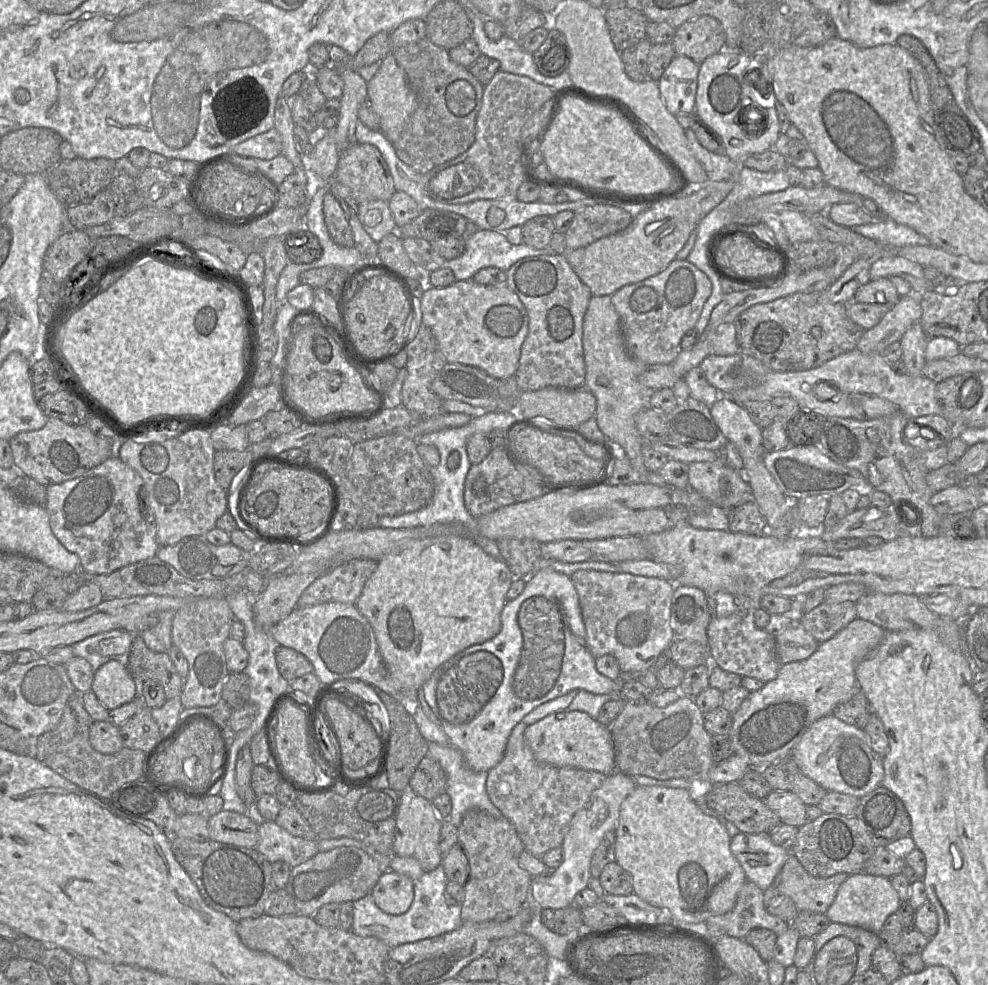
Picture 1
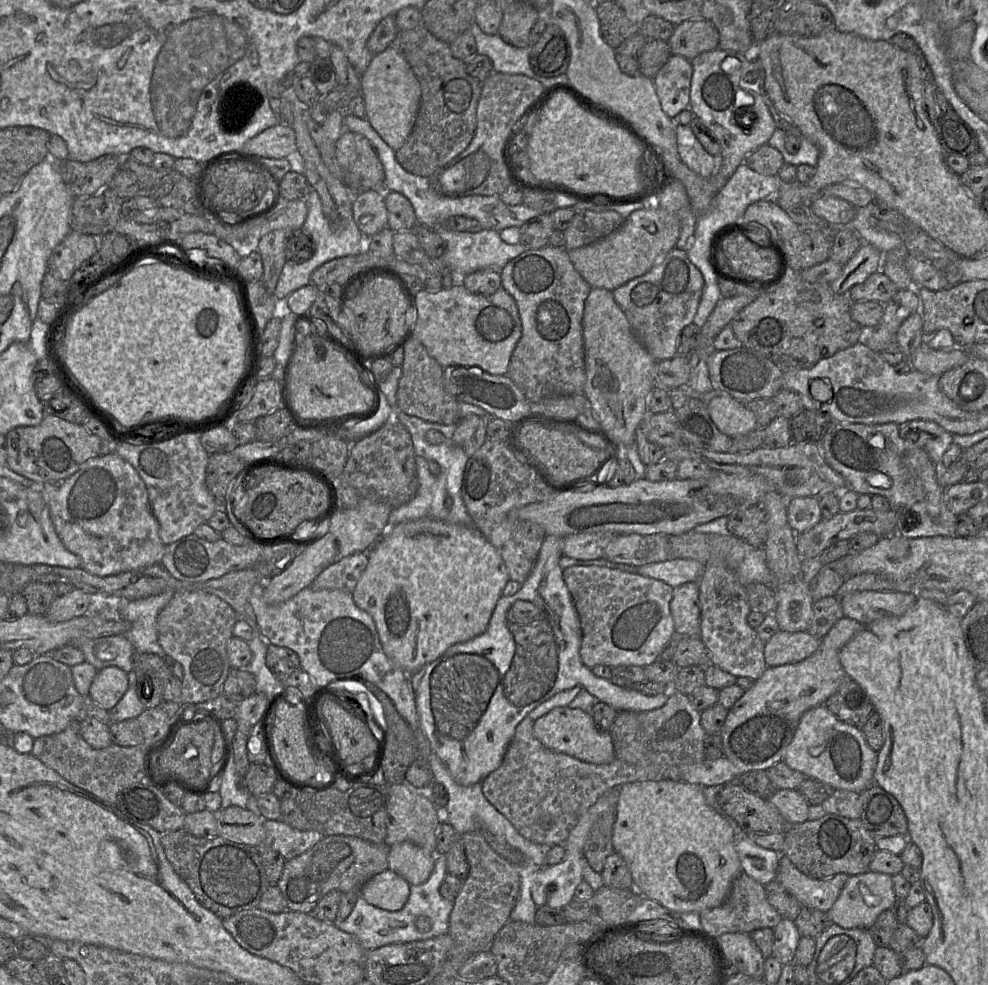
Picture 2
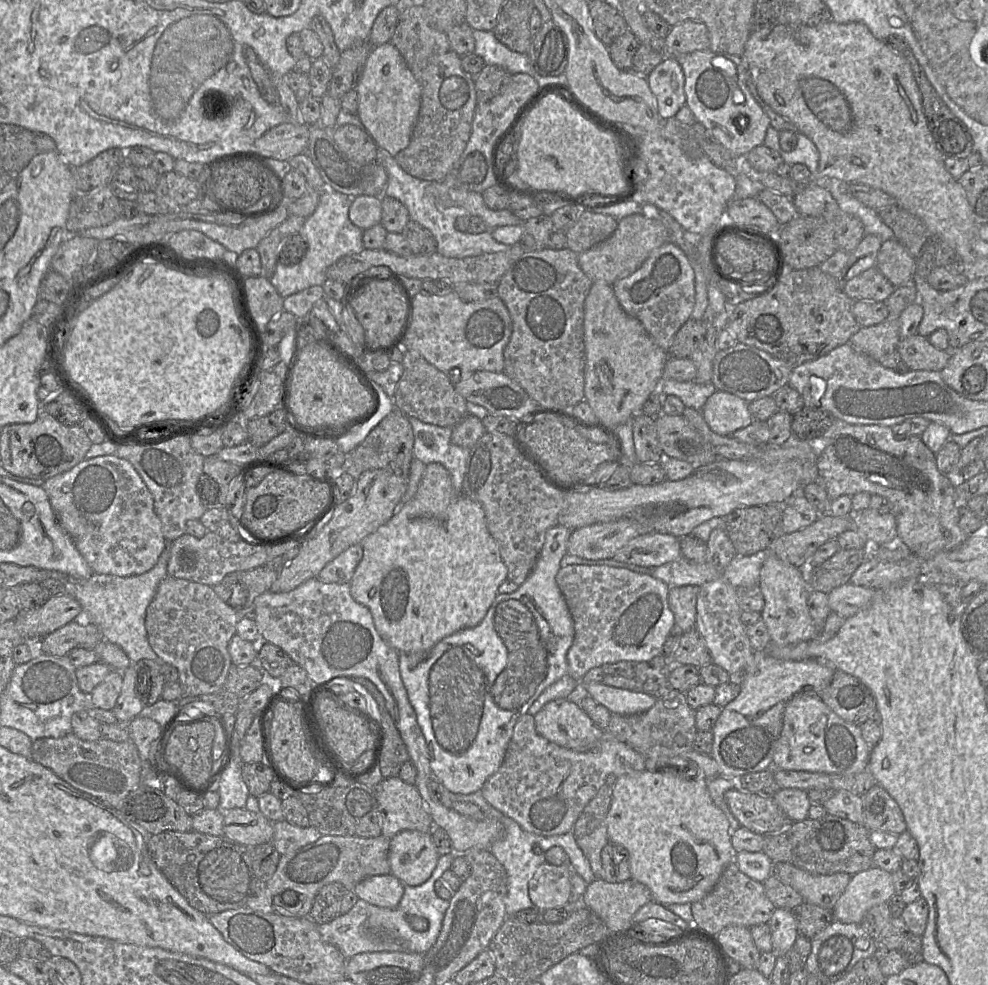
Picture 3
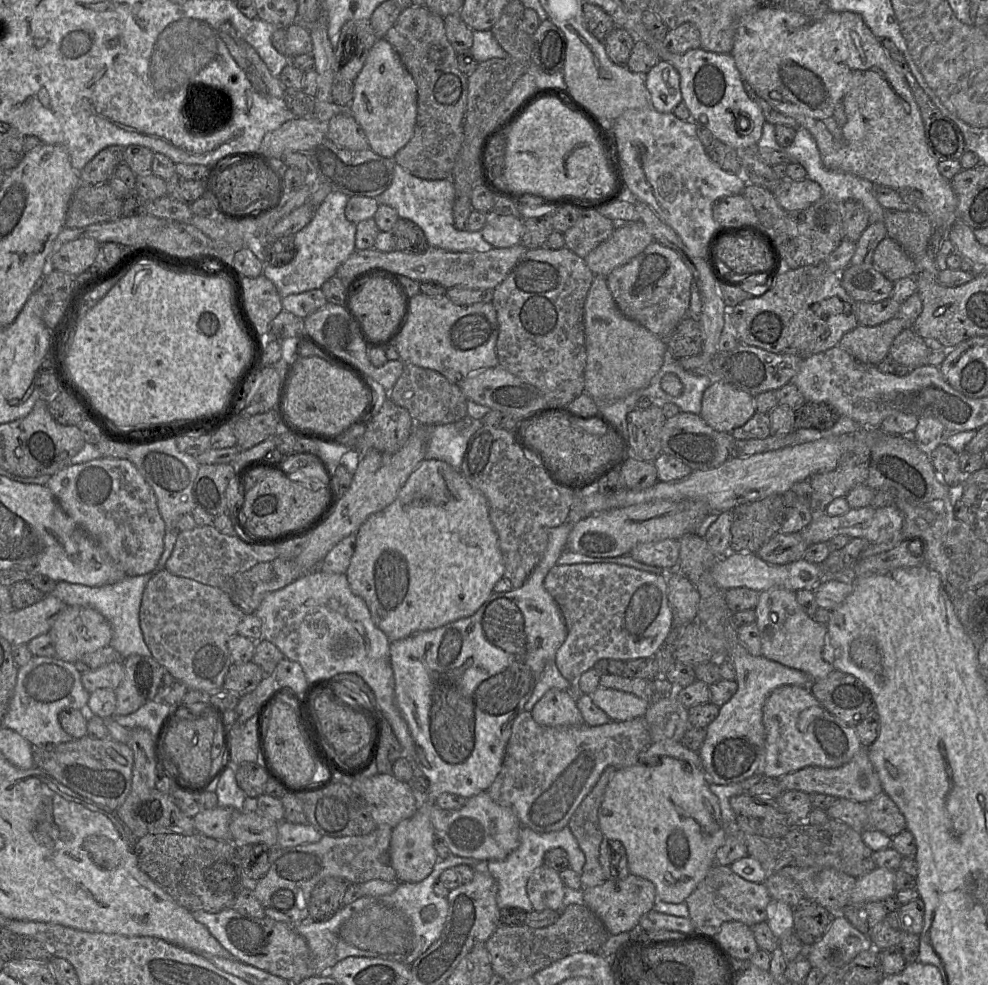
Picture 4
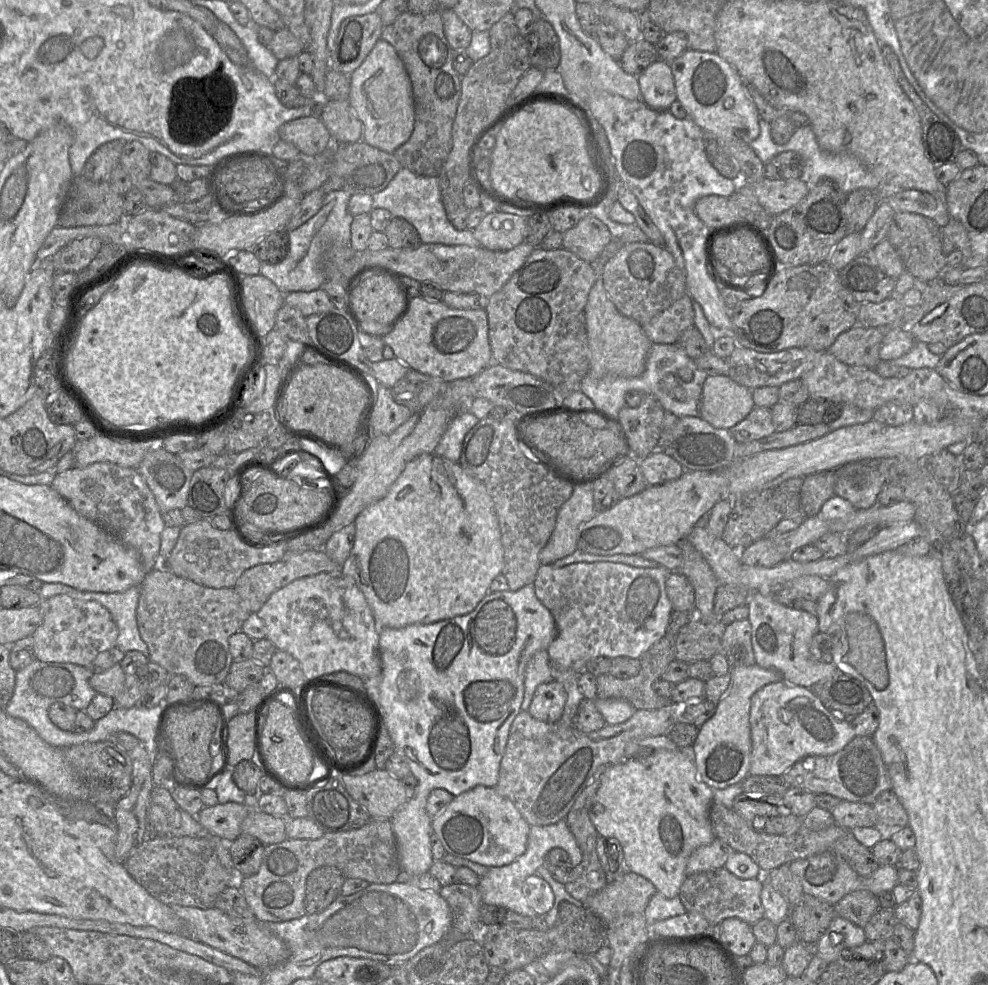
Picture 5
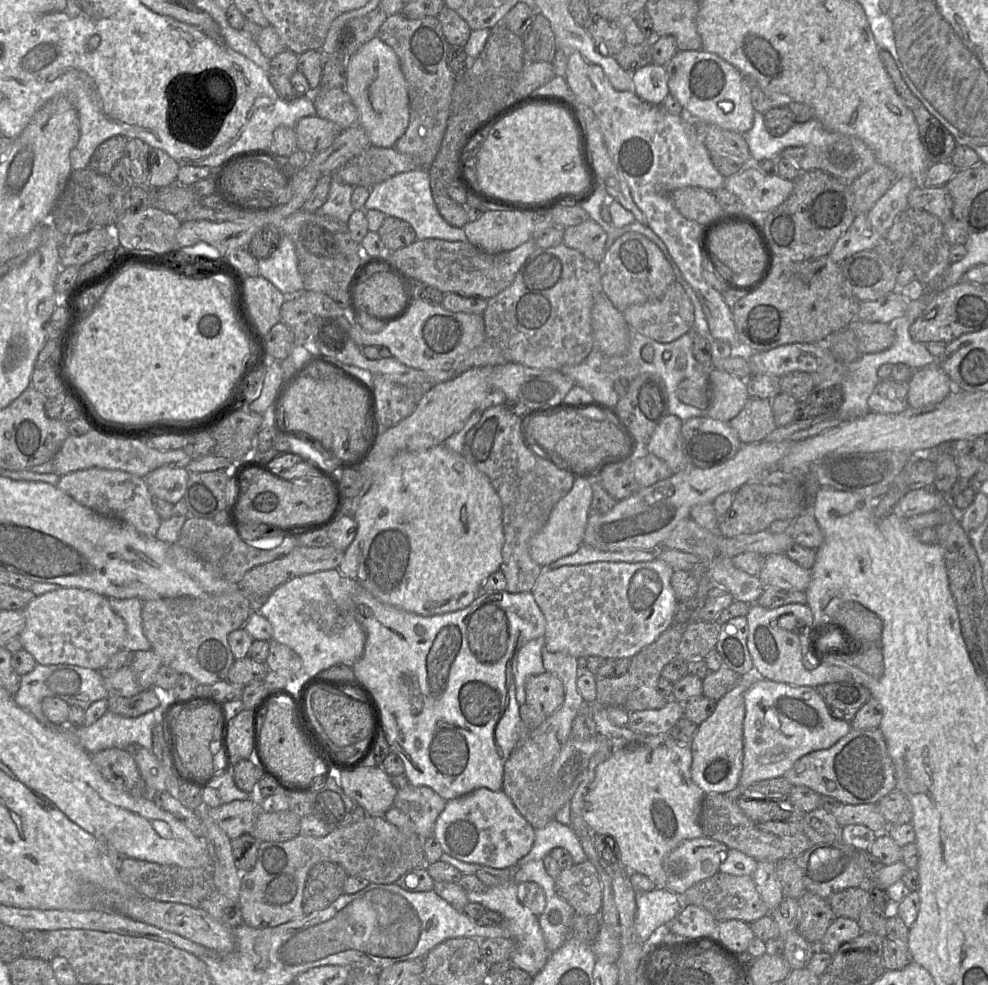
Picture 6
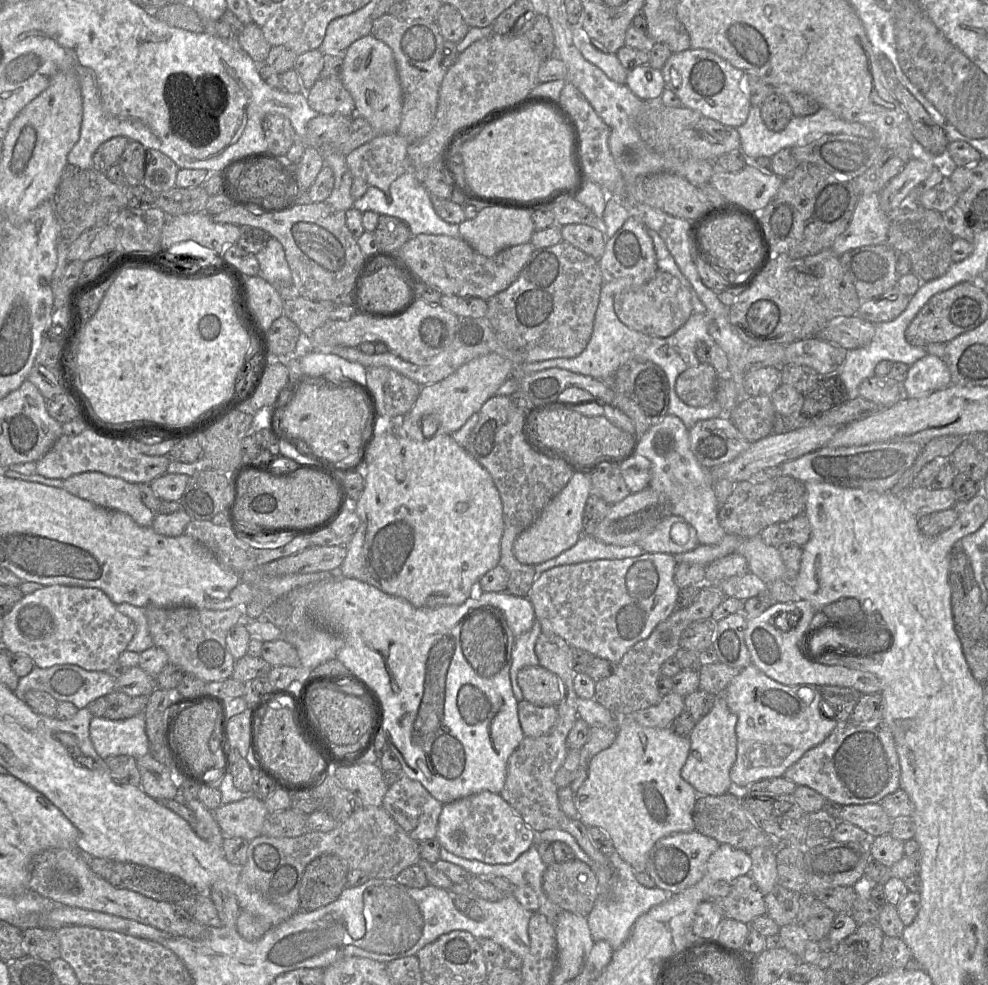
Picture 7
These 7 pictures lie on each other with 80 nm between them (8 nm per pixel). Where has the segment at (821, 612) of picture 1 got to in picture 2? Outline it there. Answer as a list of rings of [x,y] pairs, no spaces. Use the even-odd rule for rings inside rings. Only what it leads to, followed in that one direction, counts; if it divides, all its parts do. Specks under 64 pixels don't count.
[[[824,597],[812,605],[812,619],[807,632],[821,639],[835,623],[844,617],[840,600],[837,597]]]

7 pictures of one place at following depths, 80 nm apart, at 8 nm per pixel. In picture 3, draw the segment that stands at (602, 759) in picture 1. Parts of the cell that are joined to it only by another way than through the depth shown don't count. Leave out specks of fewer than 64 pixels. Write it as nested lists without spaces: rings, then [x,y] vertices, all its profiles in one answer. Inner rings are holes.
[[[567,698],[547,702],[535,715],[535,728],[539,735],[561,747],[585,752],[597,747],[604,730],[596,726],[587,713]]]

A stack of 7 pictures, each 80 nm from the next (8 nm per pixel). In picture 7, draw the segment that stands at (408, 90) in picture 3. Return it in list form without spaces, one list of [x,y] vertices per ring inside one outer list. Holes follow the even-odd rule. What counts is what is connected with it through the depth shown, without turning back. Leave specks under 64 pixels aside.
[[[370,34],[354,41],[343,53],[341,81],[354,100],[356,114],[371,124],[375,136],[398,132],[403,97],[396,62],[389,46]]]

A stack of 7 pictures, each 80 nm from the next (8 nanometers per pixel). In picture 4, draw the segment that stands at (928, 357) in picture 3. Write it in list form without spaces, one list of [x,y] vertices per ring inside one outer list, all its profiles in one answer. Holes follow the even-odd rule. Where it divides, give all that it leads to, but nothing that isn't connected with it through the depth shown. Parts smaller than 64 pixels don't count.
[[[906,328],[894,339],[889,356],[895,362],[914,369],[928,365],[930,351],[925,339],[917,335],[912,328]]]

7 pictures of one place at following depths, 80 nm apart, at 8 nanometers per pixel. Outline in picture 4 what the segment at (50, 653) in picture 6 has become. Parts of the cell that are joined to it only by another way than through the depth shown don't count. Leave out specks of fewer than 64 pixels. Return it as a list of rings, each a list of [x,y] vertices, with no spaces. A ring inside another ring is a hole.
[[[67,605],[47,634],[54,643],[54,657],[75,663],[83,655],[109,646],[112,628],[95,609]]]

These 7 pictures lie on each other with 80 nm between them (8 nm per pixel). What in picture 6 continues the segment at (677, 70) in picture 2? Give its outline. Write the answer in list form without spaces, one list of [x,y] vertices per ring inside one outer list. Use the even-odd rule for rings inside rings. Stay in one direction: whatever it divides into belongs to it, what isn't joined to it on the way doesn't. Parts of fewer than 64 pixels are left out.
[[[649,64],[638,69],[632,75],[632,79],[635,94],[647,103],[662,105],[664,99],[670,93],[665,66]]]

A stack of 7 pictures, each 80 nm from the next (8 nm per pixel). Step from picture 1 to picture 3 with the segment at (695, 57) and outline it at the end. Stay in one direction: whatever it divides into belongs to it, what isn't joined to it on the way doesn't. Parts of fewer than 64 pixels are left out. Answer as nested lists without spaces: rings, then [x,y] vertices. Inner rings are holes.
[[[685,20],[672,26],[664,41],[672,54],[689,54],[694,51],[708,50],[710,35],[702,22]]]

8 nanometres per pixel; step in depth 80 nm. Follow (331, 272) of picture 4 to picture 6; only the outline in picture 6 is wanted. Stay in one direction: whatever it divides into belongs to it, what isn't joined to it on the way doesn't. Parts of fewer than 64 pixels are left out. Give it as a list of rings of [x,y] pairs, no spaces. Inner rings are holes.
[[[337,171],[331,175],[331,184],[327,201],[318,210],[321,214],[348,223],[349,217],[354,211],[351,204],[351,196],[354,186],[343,183]],[[282,236],[277,250],[266,259],[258,260],[259,274],[272,283],[286,297],[304,291],[298,269],[298,258],[293,241]]]

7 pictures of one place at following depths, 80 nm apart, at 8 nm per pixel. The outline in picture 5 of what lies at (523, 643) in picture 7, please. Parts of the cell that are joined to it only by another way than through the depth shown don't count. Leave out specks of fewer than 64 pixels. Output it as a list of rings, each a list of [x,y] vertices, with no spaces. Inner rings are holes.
[[[547,650],[534,654],[525,669],[524,697],[521,711],[527,711],[536,688],[545,682],[554,680],[551,674],[551,660]]]

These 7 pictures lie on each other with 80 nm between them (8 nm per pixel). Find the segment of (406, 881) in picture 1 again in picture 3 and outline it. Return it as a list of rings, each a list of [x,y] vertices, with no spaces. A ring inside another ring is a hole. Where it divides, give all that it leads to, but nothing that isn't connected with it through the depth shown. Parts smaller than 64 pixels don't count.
[[[392,873],[366,878],[354,887],[354,892],[374,906],[393,909],[404,893],[404,884]]]

